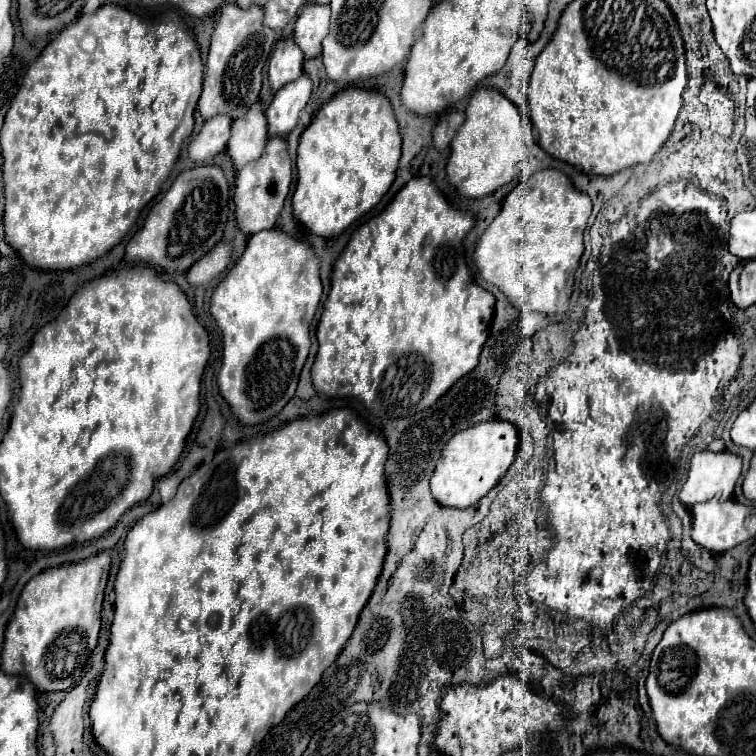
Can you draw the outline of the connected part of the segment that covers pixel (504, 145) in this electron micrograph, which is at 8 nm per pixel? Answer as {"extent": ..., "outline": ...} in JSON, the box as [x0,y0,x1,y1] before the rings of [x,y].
{"extent":[446,87,528,199],"outline":[[[480,87],[474,91],[466,121],[452,139],[452,153],[446,165],[448,181],[462,197],[480,199],[492,195],[498,187],[510,183],[528,165],[528,153],[522,135],[522,115],[518,107],[498,89]]]}

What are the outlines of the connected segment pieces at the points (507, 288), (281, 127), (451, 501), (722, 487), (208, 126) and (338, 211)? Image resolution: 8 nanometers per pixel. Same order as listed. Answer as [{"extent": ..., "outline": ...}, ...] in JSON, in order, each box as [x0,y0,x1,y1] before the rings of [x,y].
[{"extent":[474,169,592,315],"outline":[[[542,169],[530,179],[518,183],[504,199],[498,217],[488,225],[476,245],[474,263],[480,269],[484,281],[496,285],[520,311],[538,311],[544,315],[564,313],[574,289],[574,271],[578,269],[580,257],[584,253],[582,235],[590,213],[592,201],[586,193],[578,191],[562,171]]]},{"extent":[266,71,312,135],"outline":[[[304,71],[296,81],[284,85],[284,89],[278,89],[274,95],[274,101],[266,109],[266,119],[268,119],[268,135],[288,135],[298,117],[300,111],[306,107],[308,99],[312,93],[312,79]]]},{"extent":[430,419,518,509],"outline":[[[494,419],[494,421],[486,421],[486,423],[480,423],[480,425],[474,425],[474,427],[468,427],[460,433],[456,433],[444,445],[442,457],[436,463],[434,475],[430,479],[430,491],[432,491],[434,499],[444,507],[458,507],[460,509],[460,507],[476,505],[502,479],[502,475],[508,471],[510,463],[516,457],[516,449],[518,449],[518,429],[508,421]]]},{"extent":[680,451,742,507],"outline":[[[698,451],[692,457],[688,481],[680,491],[680,501],[686,507],[718,497],[726,501],[734,493],[734,485],[742,473],[742,457],[730,451]]]},{"extent":[188,115,232,163],"outline":[[[216,115],[208,119],[188,147],[190,159],[196,163],[204,163],[214,155],[218,155],[220,151],[224,151],[230,139],[230,125],[232,125],[232,119],[224,115]]]},{"extent":[292,87,402,237],"outline":[[[348,87],[338,91],[328,103],[324,103],[312,123],[300,137],[298,145],[298,183],[292,197],[294,217],[304,223],[314,235],[334,237],[344,231],[352,221],[360,215],[368,213],[382,195],[390,189],[396,179],[396,169],[400,161],[402,137],[398,129],[398,121],[394,117],[390,99],[376,89]]]}]

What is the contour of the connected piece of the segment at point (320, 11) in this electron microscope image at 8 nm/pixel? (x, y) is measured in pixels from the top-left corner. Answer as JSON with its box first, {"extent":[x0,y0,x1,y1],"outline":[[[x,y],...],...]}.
{"extent":[294,3,330,59],"outline":[[[308,3],[298,15],[294,25],[294,41],[304,51],[306,59],[322,51],[322,37],[328,33],[328,21],[330,21],[328,5]]]}

